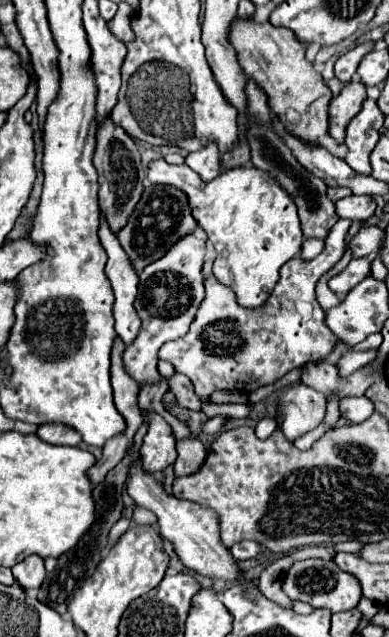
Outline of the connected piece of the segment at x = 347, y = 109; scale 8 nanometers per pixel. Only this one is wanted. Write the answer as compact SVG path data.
M350 81L344 85L340 95L330 101L330 129L328 133L342 143L346 125L356 117L366 101L366 87L360 81Z

